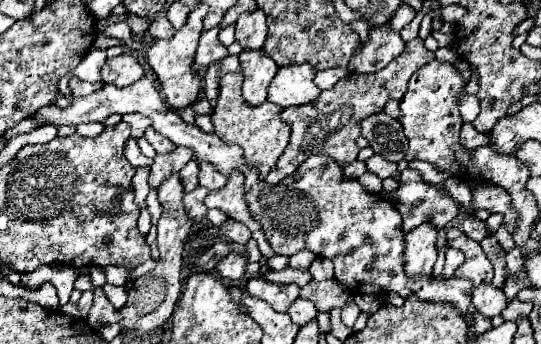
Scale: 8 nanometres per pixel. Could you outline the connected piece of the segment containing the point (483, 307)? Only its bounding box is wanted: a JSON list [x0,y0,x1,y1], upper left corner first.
[472,284,506,318]

